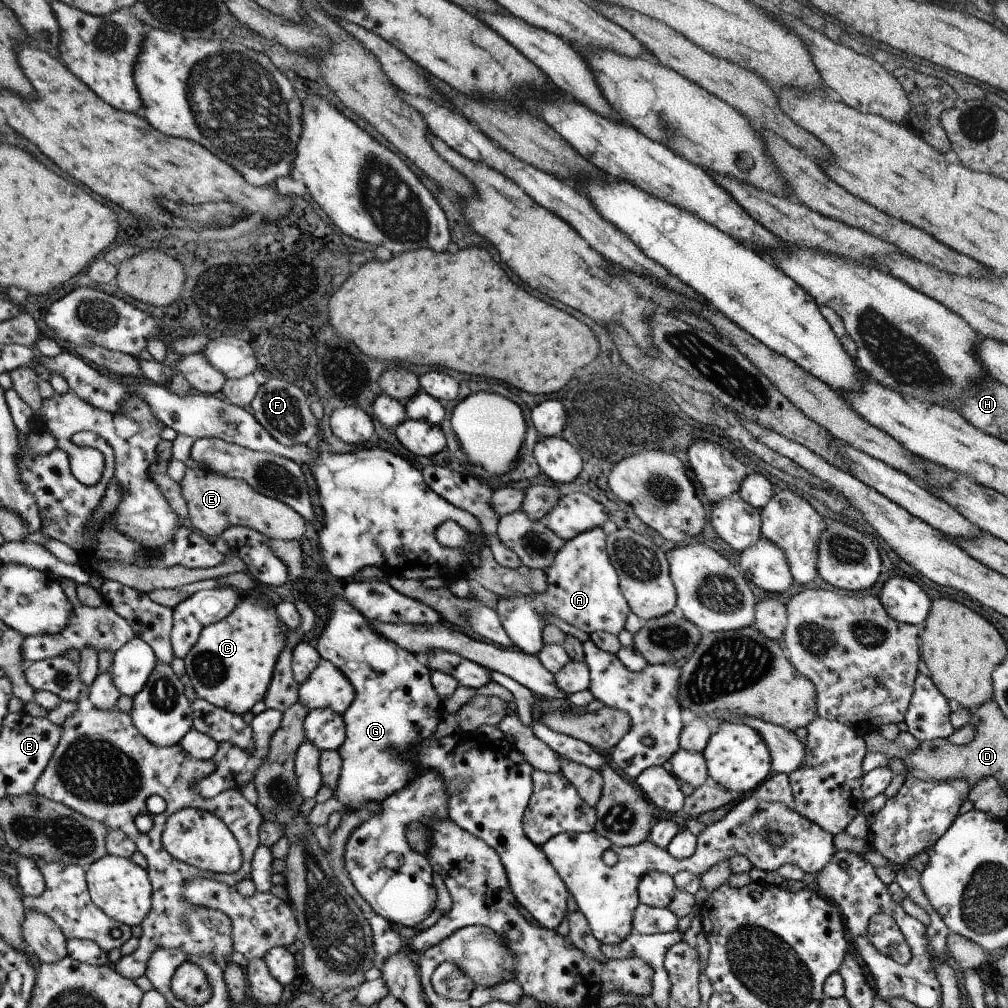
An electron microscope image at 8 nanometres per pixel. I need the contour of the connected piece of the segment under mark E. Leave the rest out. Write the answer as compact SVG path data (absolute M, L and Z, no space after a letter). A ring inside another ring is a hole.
M193 459L188 460L185 466L186 475L179 484L182 497L187 503L190 524L196 528L196 531L202 532L205 537L220 537L222 532L225 532L232 526L250 528L267 537L268 540L281 539L282 541L299 541L306 532L305 518L300 516L298 512L295 512L290 505L283 504L280 500L266 497L263 493L255 492L246 481L214 473L209 464L198 463Z

